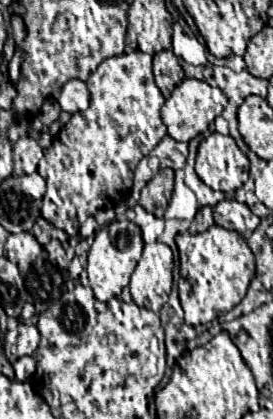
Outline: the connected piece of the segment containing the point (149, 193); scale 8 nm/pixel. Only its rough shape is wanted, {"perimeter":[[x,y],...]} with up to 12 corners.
{"perimeter":[[163,168],[141,190],[139,204],[163,218],[173,170]]}

